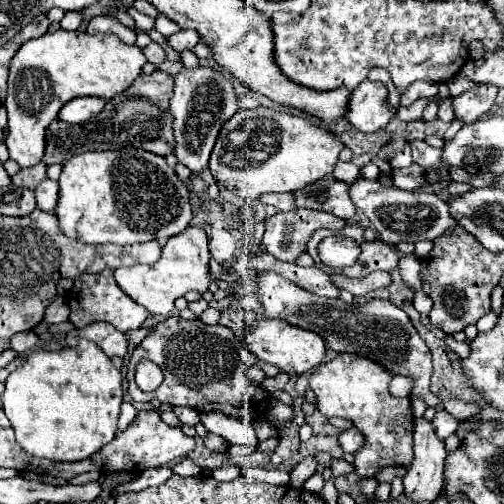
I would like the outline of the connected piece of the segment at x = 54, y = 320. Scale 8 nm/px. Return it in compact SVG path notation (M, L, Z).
M56 296L56 300L44 312L44 322L46 324L60 324L60 322L68 320L68 314L70 314L70 308L68 308L66 300L62 296Z

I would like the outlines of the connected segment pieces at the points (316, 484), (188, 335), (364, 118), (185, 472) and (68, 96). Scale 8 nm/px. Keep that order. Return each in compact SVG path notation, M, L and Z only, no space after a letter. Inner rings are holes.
M312 474L308 480L306 480L306 484L304 484L304 490L308 490L308 492L312 492L312 494L318 494L320 490L322 490L322 486L324 486L324 478L322 478L322 474Z
M168 316L166 320L158 322L154 326L154 330L134 348L134 354L130 356L128 362L128 394L132 396L134 402L152 402L154 398L160 402L168 402L172 406L190 406L198 412L224 412L226 416L238 418L238 420L248 420L248 418L264 418L268 412L268 396L262 388L250 384L250 380L246 378L246 366L252 366L256 362L256 356L248 350L248 346L238 340L234 336L234 332L230 328L224 328L220 324L216 326L208 326L202 320L184 320L180 316ZM140 360L152 360L154 364L160 366L162 374L164 374L164 382L152 390L152 392L144 392L138 390L136 382L134 382L134 372Z
M370 80L362 82L350 94L344 118L364 134L382 130L396 114L394 108L388 108L386 94L388 90L380 82L370 82Z
M182 458L174 468L172 468L174 474L178 476L198 476L200 474L200 468L190 460L190 458Z
M58 30L42 38L28 40L12 58L8 78L8 138L10 158L22 168L36 166L44 156L44 132L56 120L60 108L78 96L114 98L132 86L140 76L146 56L138 46L124 44L114 34L86 34Z

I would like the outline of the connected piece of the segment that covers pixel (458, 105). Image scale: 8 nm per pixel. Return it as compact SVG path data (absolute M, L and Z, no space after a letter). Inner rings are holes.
M482 84L478 90L468 90L452 100L456 120L464 124L472 124L482 118L494 104L498 88L492 84Z

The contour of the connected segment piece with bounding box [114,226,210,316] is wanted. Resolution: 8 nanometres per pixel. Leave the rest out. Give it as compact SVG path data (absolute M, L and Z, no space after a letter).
M188 226L182 234L176 234L174 238L168 238L162 256L154 264L136 264L128 268L114 270L114 280L120 286L124 294L128 294L136 304L144 306L150 314L168 316L174 310L174 300L184 296L190 290L206 292L210 284L208 276L208 262L210 262L210 250L208 250L208 238L202 228Z

